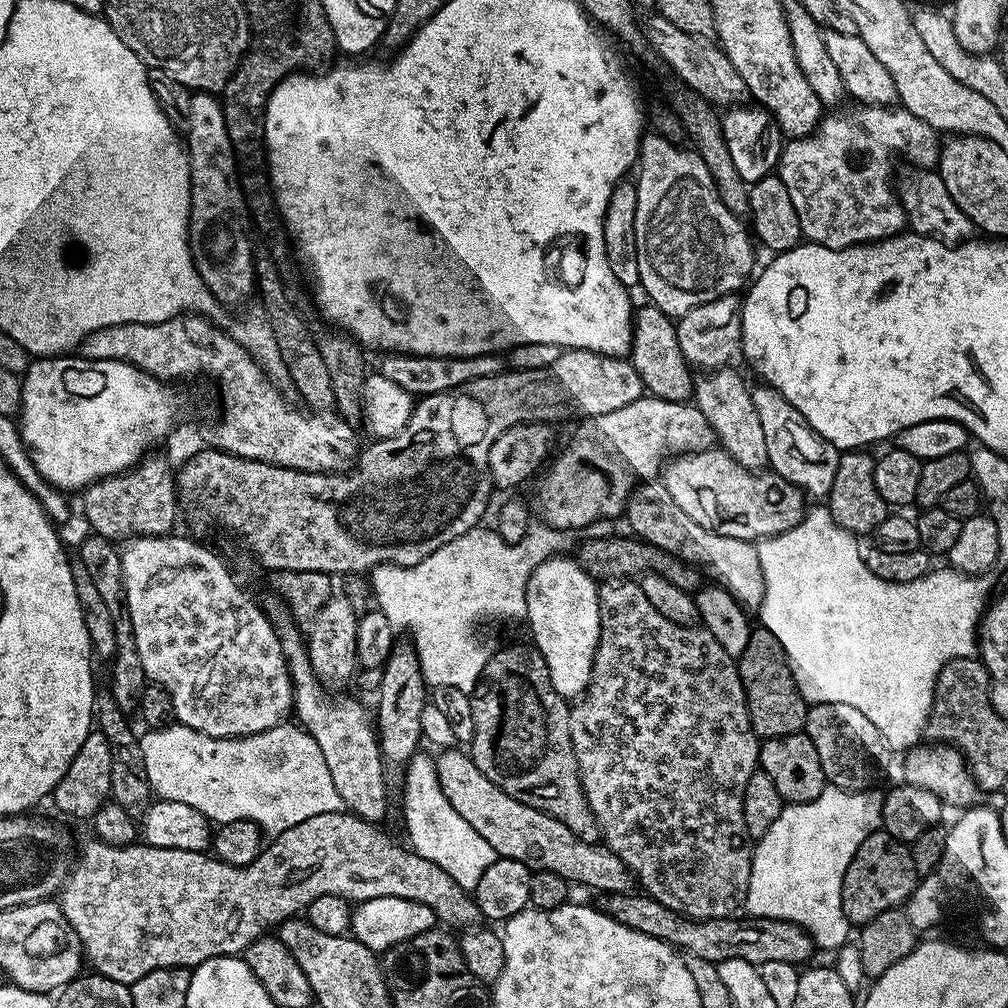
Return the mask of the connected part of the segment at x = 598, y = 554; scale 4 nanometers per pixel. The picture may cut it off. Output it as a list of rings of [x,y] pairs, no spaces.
[[[635,535],[628,536],[596,536],[579,545],[580,556],[578,563],[592,575],[593,580],[603,582],[606,580],[630,580],[640,578],[645,573],[657,572],[662,578],[666,578],[679,590],[695,594],[702,587],[702,573],[693,564],[687,564],[682,558],[670,554],[670,550],[662,550],[653,544],[637,538]]]

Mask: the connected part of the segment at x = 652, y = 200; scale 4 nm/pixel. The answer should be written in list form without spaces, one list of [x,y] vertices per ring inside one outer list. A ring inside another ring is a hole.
[[[648,134],[641,139],[638,157],[640,177],[635,177],[634,180],[638,194],[634,238],[640,275],[639,287],[644,288],[647,299],[661,308],[667,316],[679,318],[696,307],[702,307],[704,303],[739,293],[749,283],[753,275],[754,240],[745,221],[733,214],[722,202],[710,170],[704,165],[702,158],[695,151],[688,149],[687,152],[668,140],[671,139],[664,134]]]

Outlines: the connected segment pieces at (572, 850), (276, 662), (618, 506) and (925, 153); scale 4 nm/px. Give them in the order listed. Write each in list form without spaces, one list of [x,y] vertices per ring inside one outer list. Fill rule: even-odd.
[[[453,746],[441,751],[440,757],[435,757],[440,789],[446,794],[450,806],[454,806],[454,810],[458,810],[458,814],[462,814],[462,818],[466,818],[466,822],[470,822],[470,826],[474,826],[474,830],[478,830],[478,834],[490,842],[497,857],[522,862],[532,872],[550,870],[550,874],[566,878],[569,885],[581,884],[599,894],[633,891],[632,871],[626,862],[622,862],[622,858],[618,858],[618,854],[610,851],[607,844],[578,838],[578,834],[574,834],[570,826],[558,822],[558,818],[510,798],[510,794],[494,786],[494,782],[490,782],[490,778],[478,770],[467,751],[459,750],[464,751]]]
[[[169,534],[167,536],[137,536],[129,539],[120,548],[120,561],[122,562],[122,574],[124,575],[123,599],[128,600],[127,615],[132,622],[132,633],[136,643],[138,658],[142,658],[142,670],[145,677],[153,684],[160,684],[174,702],[174,714],[179,723],[190,726],[207,736],[218,738],[230,738],[231,736],[253,736],[259,732],[265,732],[275,724],[281,723],[284,716],[293,711],[292,706],[292,679],[288,673],[288,663],[282,654],[282,646],[276,637],[276,629],[266,612],[256,608],[256,604],[236,585],[232,572],[211,552],[184,536]]]
[[[651,394],[640,396],[630,402],[630,406],[622,406],[611,414],[585,416],[579,423],[572,441],[565,446],[560,457],[557,455],[547,465],[548,473],[539,477],[540,485],[536,488],[536,504],[540,507],[543,522],[561,530],[581,530],[580,528],[602,519],[603,516],[616,516],[619,512],[621,515],[638,481],[655,481],[669,458],[689,452],[701,452],[717,443],[706,414],[702,414],[695,403],[670,402]]]
[[[866,104],[852,107],[856,108],[850,109],[849,112],[833,111],[833,116],[831,114],[825,115],[821,119],[820,125],[812,133],[808,136],[797,136],[789,139],[780,149],[778,175],[782,178],[782,182],[786,182],[786,190],[794,202],[794,210],[798,210],[798,222],[803,239],[814,244],[821,244],[827,248],[853,248],[856,244],[869,244],[875,240],[885,240],[891,236],[899,236],[901,232],[905,231],[904,208],[900,204],[897,189],[894,187],[894,176],[892,180],[892,159],[895,158],[896,152],[901,152],[902,155],[909,156],[916,163],[913,165],[932,166],[939,161],[942,147],[942,140],[936,129],[931,128],[926,122],[922,122],[922,118],[914,118],[914,114],[910,114],[910,110],[906,110],[903,106]]]

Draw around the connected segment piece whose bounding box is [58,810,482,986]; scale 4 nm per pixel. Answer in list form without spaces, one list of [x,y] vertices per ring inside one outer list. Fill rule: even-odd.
[[[347,810],[314,814],[314,818],[306,818],[306,822],[298,822],[298,826],[290,826],[290,830],[279,833],[273,840],[276,841],[273,844],[271,841],[264,851],[260,853],[260,856],[254,858],[254,862],[250,862],[246,866],[234,866],[217,860],[215,855],[209,854],[207,851],[170,850],[169,848],[150,846],[143,842],[127,844],[126,846],[110,846],[101,840],[89,838],[80,848],[80,857],[77,860],[75,857],[74,863],[71,865],[68,878],[64,881],[63,889],[59,893],[58,903],[60,909],[64,912],[64,917],[68,919],[70,926],[78,934],[80,947],[84,949],[85,957],[90,961],[90,964],[92,960],[93,966],[96,967],[93,969],[99,975],[129,986],[138,978],[142,978],[159,968],[186,968],[191,970],[197,964],[206,962],[210,958],[240,956],[254,941],[260,939],[269,930],[275,929],[286,920],[299,917],[301,913],[308,909],[310,902],[314,902],[314,898],[322,898],[322,894],[338,894],[349,902],[363,902],[374,898],[386,898],[387,896],[390,898],[402,898],[434,910],[437,921],[441,925],[451,926],[453,929],[468,930],[481,923],[480,908],[475,899],[469,895],[465,888],[458,886],[458,882],[454,882],[454,878],[450,878],[450,874],[446,874],[446,870],[442,870],[434,862],[422,858],[417,852],[409,850],[403,843],[401,843],[402,845],[394,844],[391,838],[386,836],[383,830],[380,829],[380,826],[377,826],[373,821],[354,816]]]

